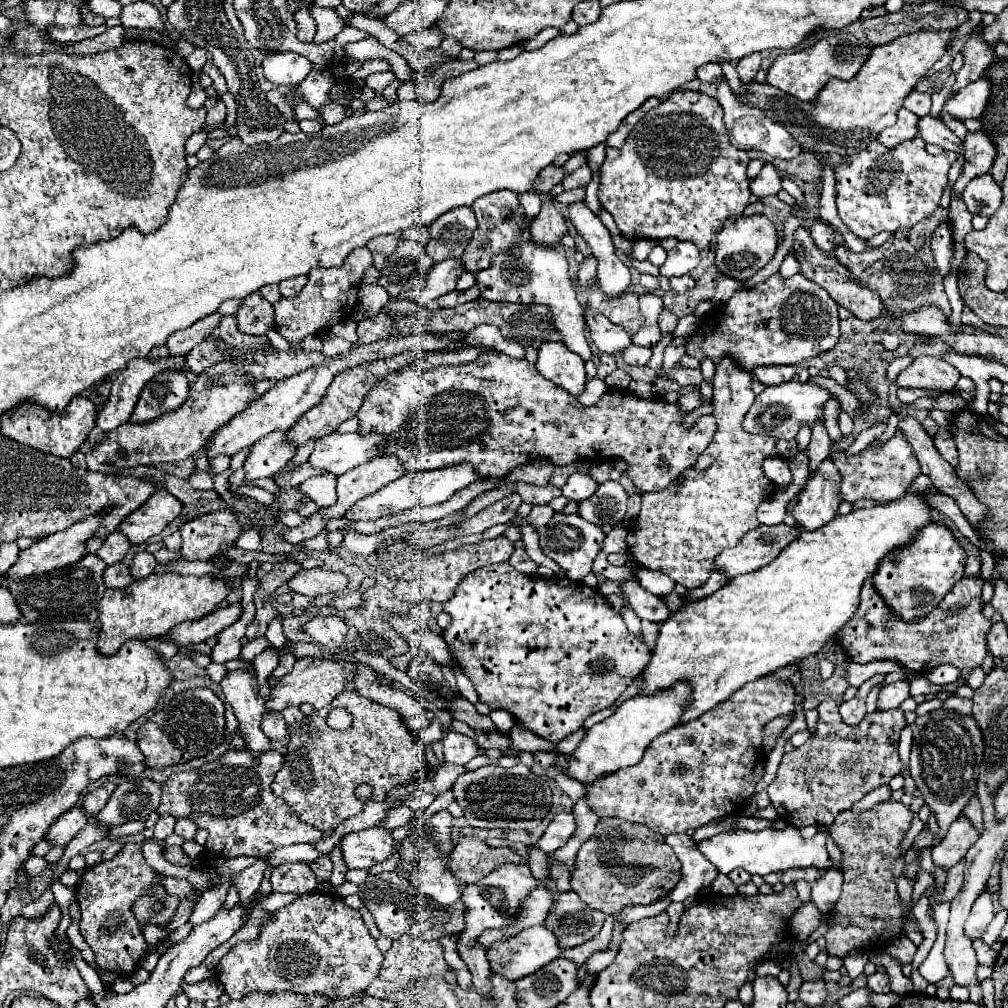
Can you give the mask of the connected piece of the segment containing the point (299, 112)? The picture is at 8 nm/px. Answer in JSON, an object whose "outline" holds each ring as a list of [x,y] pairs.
{"outline":[[[300,102],[300,104],[296,104],[296,106],[294,106],[294,112],[296,112],[296,120],[304,120],[304,118],[308,118],[308,120],[318,120],[322,126],[326,126],[326,122],[324,122],[324,118],[320,116],[320,112],[314,110],[308,102]]]}

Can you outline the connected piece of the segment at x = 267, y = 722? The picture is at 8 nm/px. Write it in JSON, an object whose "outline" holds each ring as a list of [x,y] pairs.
{"outline":[[[268,712],[264,714],[264,720],[262,720],[262,732],[270,738],[270,740],[282,740],[282,738],[288,738],[288,730],[286,730],[286,722],[282,718],[280,712]]]}

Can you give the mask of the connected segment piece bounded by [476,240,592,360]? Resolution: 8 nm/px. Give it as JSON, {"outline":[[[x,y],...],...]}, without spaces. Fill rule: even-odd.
{"outline":[[[532,240],[514,248],[512,252],[504,252],[496,256],[492,268],[478,272],[476,282],[480,284],[482,298],[496,302],[516,302],[516,304],[546,304],[552,310],[556,330],[562,334],[562,342],[582,356],[584,360],[592,358],[590,346],[584,338],[584,314],[582,306],[576,300],[576,288],[568,274],[568,262],[560,248],[540,248]]]}

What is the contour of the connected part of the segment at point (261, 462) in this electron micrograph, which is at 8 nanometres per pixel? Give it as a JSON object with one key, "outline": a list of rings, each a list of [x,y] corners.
{"outline":[[[270,432],[250,448],[244,462],[246,480],[272,478],[294,456],[294,452],[296,448],[286,442],[284,432]]]}

